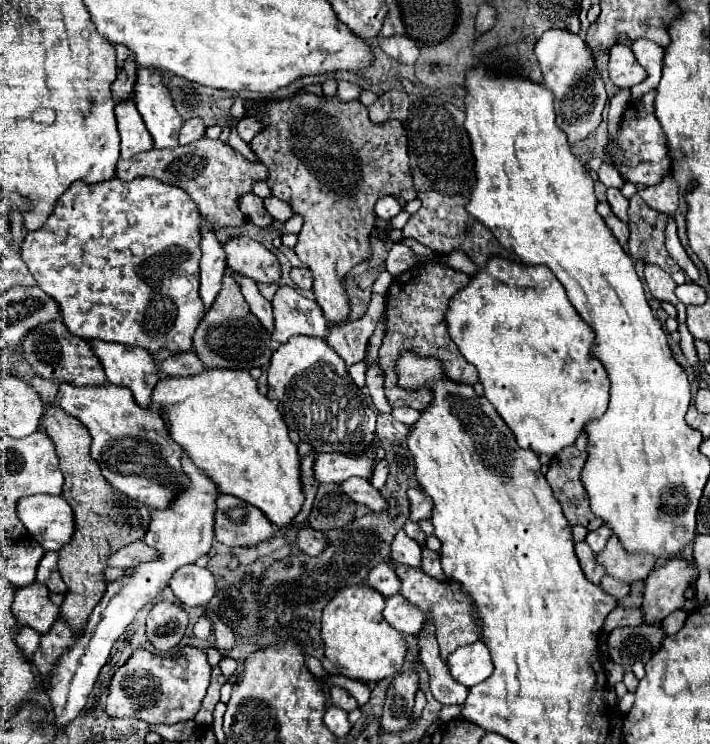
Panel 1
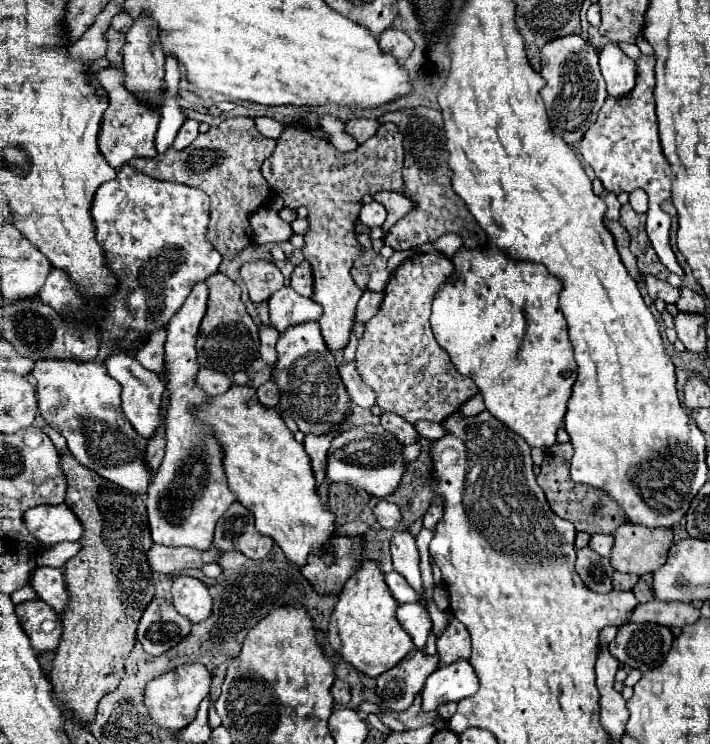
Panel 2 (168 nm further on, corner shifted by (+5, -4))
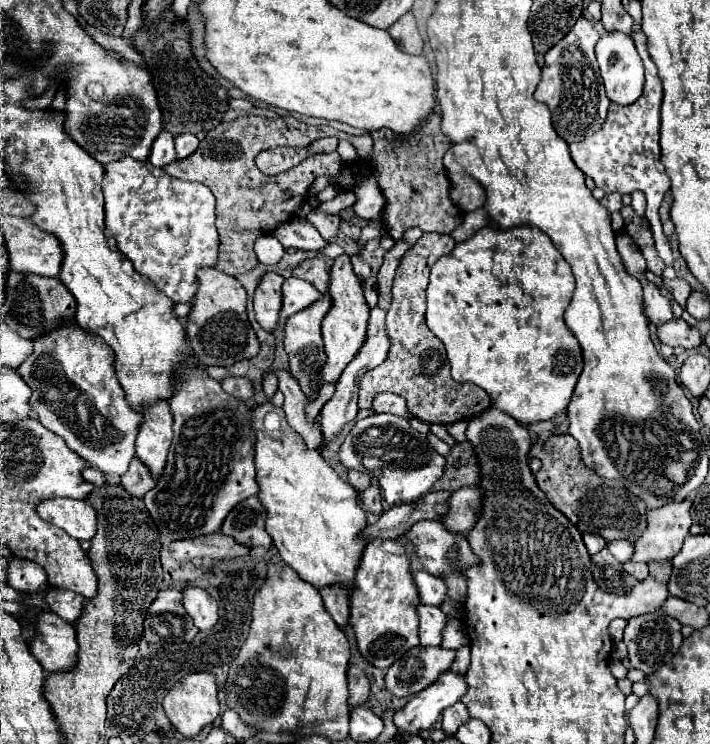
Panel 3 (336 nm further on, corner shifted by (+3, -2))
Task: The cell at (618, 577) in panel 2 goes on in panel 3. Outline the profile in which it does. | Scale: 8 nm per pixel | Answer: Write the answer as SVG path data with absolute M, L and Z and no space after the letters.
M628 561L628 563L624 565L624 571L630 573L630 575L634 575L634 577L640 579L640 581L644 581L644 579L648 577L648 565L646 565L646 563L634 563L634 561Z

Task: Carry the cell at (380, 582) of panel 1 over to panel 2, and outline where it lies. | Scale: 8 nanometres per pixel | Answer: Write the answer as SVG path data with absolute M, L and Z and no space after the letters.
M390 571L384 575L384 581L392 593L392 597L398 603L416 603L416 593L414 589L408 585L408 581L404 581L404 577L400 577L396 571Z

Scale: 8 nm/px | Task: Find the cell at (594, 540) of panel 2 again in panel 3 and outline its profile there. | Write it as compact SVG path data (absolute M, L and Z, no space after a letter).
M618 541L618 543L608 543L608 549L612 551L612 555L620 561L626 563L632 559L634 555L634 545L630 541Z

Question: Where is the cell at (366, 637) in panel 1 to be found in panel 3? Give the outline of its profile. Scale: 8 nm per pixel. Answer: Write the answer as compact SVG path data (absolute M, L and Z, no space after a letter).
M374 539L364 549L356 591L350 595L350 625L356 633L360 653L378 669L388 669L396 659L420 643L418 639L418 589L412 579L410 559L402 543L392 539Z

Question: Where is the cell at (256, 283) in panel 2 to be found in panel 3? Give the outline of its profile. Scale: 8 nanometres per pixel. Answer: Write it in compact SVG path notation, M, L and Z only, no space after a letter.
M266 273L254 293L254 313L262 329L274 333L282 309L282 283L284 277L278 273Z

